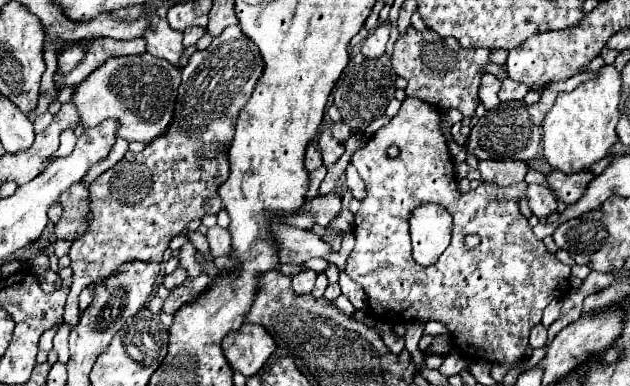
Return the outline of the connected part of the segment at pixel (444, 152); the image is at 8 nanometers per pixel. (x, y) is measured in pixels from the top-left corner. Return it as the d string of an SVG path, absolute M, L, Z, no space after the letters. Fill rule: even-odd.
M406 96L402 100L400 112L382 126L366 146L354 152L352 164L366 182L368 196L354 220L356 246L346 262L346 274L364 288L368 296L370 310L386 320L436 320L446 326L454 344L472 360L486 360L490 364L514 366L524 360L528 346L528 334L534 324L542 320L542 310L554 300L562 298L568 290L570 266L562 264L554 254L550 254L542 240L532 234L528 220L522 216L518 200L524 198L524 188L528 182L498 186L480 184L476 190L460 194L454 180L454 166L446 146L446 140L438 128L440 114L430 104ZM390 146L400 148L398 158L388 158L386 150ZM422 202L444 202L444 208L454 218L452 242L432 266L420 266L412 258L410 236L408 236L408 214ZM468 234L478 234L480 244L476 248L466 248L464 238Z

